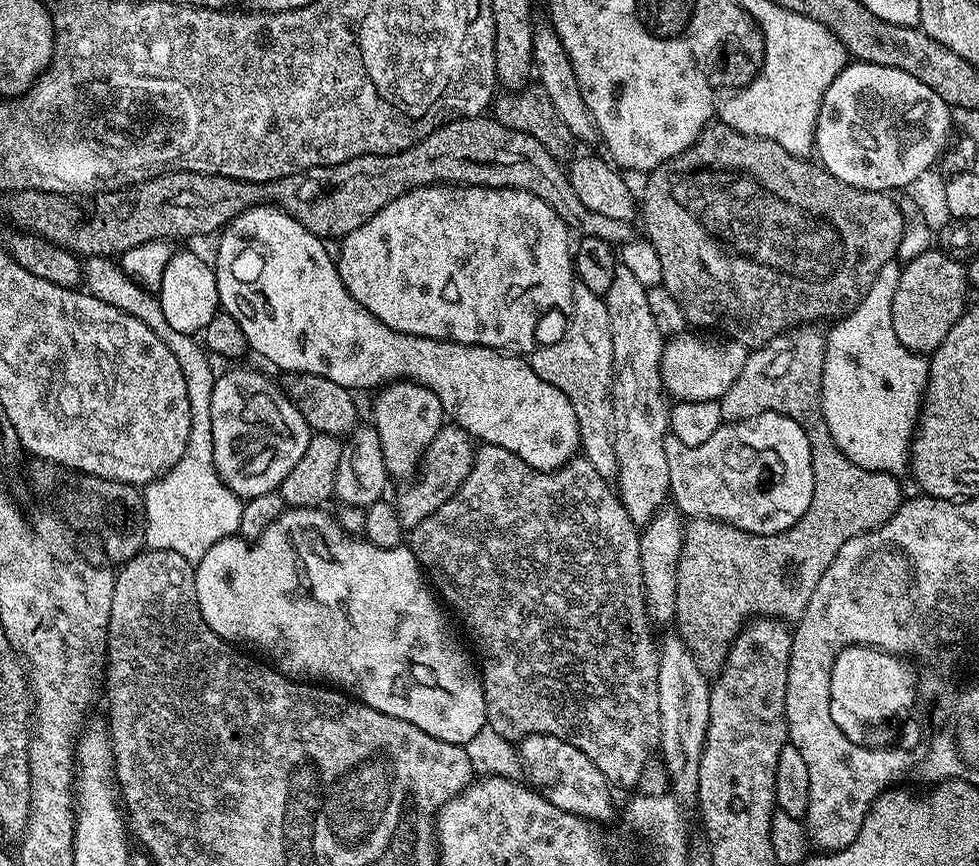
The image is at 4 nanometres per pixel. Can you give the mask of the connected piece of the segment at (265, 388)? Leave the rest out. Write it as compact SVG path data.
M236 366L233 372L217 375L214 394L210 394L210 422L214 434L214 462L222 482L232 493L241 498L266 494L279 489L281 482L290 474L292 464L306 454L310 429L302 414L288 399L287 392L279 383L267 380L260 372Z

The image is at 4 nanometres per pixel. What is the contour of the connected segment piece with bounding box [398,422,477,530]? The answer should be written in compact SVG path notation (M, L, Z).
M446 422L440 427L438 434L434 434L434 442L430 442L426 450L418 470L418 479L408 486L413 488L406 489L400 496L400 502L398 501L400 520L405 529L415 528L440 506L450 502L454 494L458 494L458 490L470 474L473 462L476 461L476 450L477 445L474 443L473 436L466 430L462 430L462 426Z

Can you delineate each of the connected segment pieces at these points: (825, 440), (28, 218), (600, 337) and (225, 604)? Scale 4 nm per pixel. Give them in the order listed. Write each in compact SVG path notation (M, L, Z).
M808 326L783 332L768 344L749 351L742 374L719 399L722 418L725 422L754 420L763 412L791 414L806 430L806 438L812 443L812 465L814 466L814 498L810 498L810 510L785 532L773 536L759 536L742 530L725 520L692 518L684 525L682 554L678 558L678 590L676 591L676 619L674 628L680 631L679 639L695 654L700 670L705 674L716 674L724 667L728 651L740 635L741 629L753 618L771 618L795 622L806 614L810 598L822 582L822 574L830 570L830 562L842 550L850 538L871 532L879 524L886 523L902 503L901 481L889 472L871 472L846 458L832 440L830 430L820 411L820 379L824 365L825 337Z
M491 115L461 116L458 120L449 120L441 128L435 128L426 138L422 138L414 146L397 152L384 150L380 154L366 154L358 158L350 158L341 164L331 164L325 168L307 168L294 174L286 174L282 178L268 180L264 184L249 180L235 180L225 176L211 176L205 172L163 172L160 176L151 176L141 184L129 184L127 188L115 188L112 192L102 192L95 197L92 213L87 216L76 205L75 199L60 196L56 192L39 192L22 188L11 193L4 208L9 216L22 230L29 230L37 236L44 236L67 252L75 252L81 257L110 256L119 257L126 250L150 240L169 240L176 242L179 236L208 236L219 233L238 214L251 208L271 206L280 208L290 214L306 230L321 238L336 236L343 238L358 226L362 226L378 210L382 210L394 198L406 194L415 188L423 188L425 184L459 184L461 186L477 186L480 188L517 188L526 190L547 202L556 213L564 219L573 233L580 236L602 238L608 244L619 246L633 239L633 225L627 220L606 218L606 214L594 214L586 206L582 206L582 198L574 194L571 175L565 165L538 142L530 134L522 134L518 130L510 130L510 126L502 126Z
M576 282L572 285L572 317L564 328L564 333L553 344L541 343L527 353L528 365L542 378L542 382L550 382L550 386L558 386L566 398L570 398L570 406L574 406L574 418L578 418L578 434L580 435L579 451L583 459L598 470L605 478L616 475L616 455L612 445L612 355L614 354L614 342L610 334L610 314L606 314L604 298L594 294L590 286Z
M320 506L313 507L311 510L288 508L256 540L245 540L241 539L239 535L235 535L228 536L219 544L210 546L210 550L206 550L203 560L195 565L198 606L202 610L205 622L210 626L210 630L214 630L214 634L218 634L223 640L229 642L260 640L261 650L269 656L265 657L271 661L277 672L284 673L291 680L315 682L320 686L331 682L337 689L351 690L358 694L359 699L374 710L382 710L382 714L402 718L406 722L426 730L426 734L430 734L442 742L467 746L470 738L474 738L474 734L478 734L488 722L482 676L477 665L476 668L472 665L467 650L459 644L459 638L444 632L444 612L442 609L436 608L438 596L435 591L430 590L429 581L424 578L420 581L422 567L419 561L413 559L412 552L408 550L385 551L382 546L372 544L367 538L361 539L362 542L359 544L358 537L351 536L348 532L344 533L340 529L339 522L332 520L331 514L323 512L324 510Z

